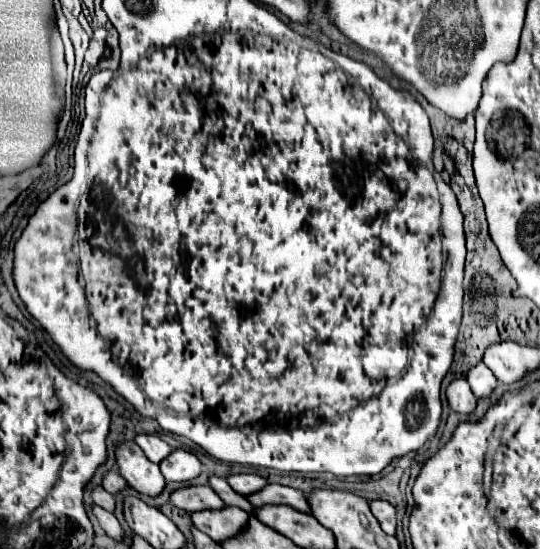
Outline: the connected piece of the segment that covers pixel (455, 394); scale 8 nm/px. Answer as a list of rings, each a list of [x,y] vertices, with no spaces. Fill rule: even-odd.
[[[465,379],[451,381],[451,385],[447,387],[447,401],[449,401],[449,407],[457,413],[473,413],[477,405],[477,397],[473,395]]]

